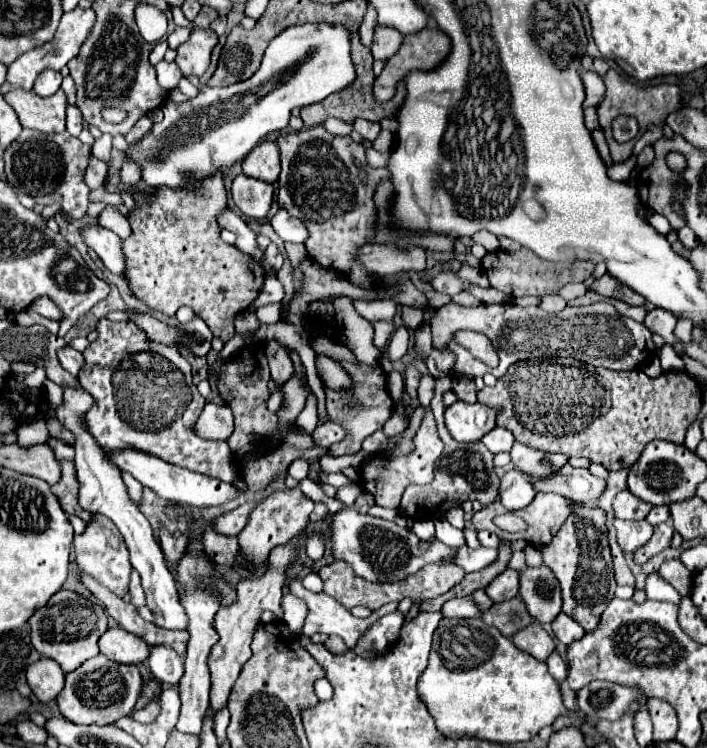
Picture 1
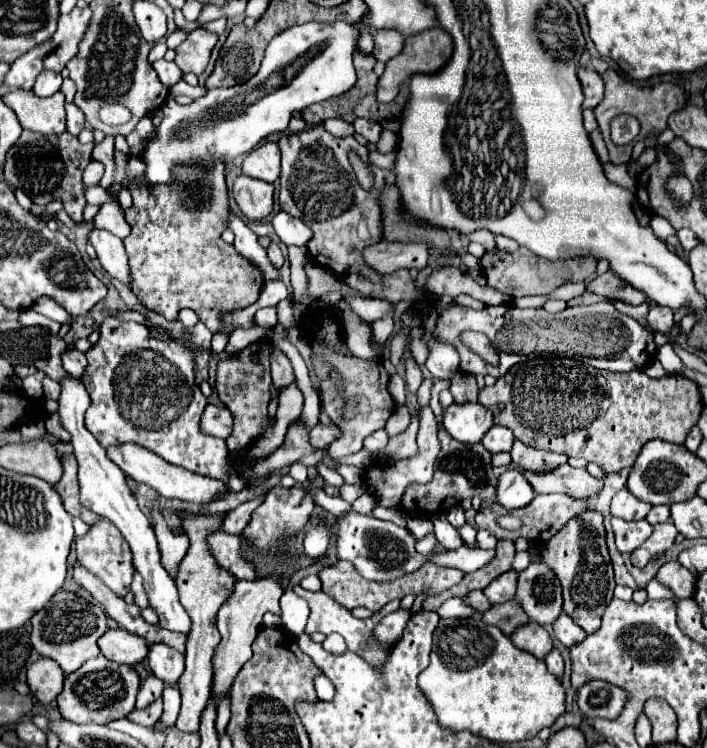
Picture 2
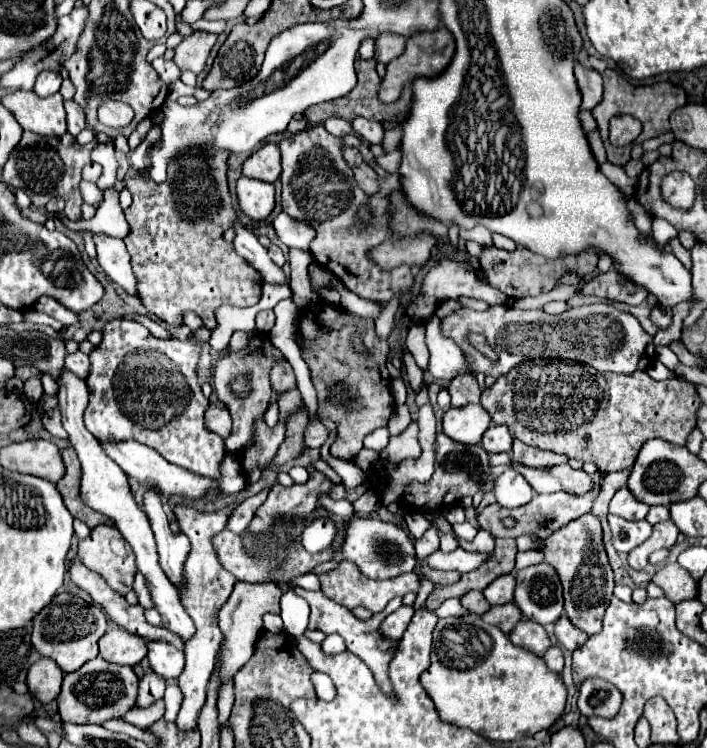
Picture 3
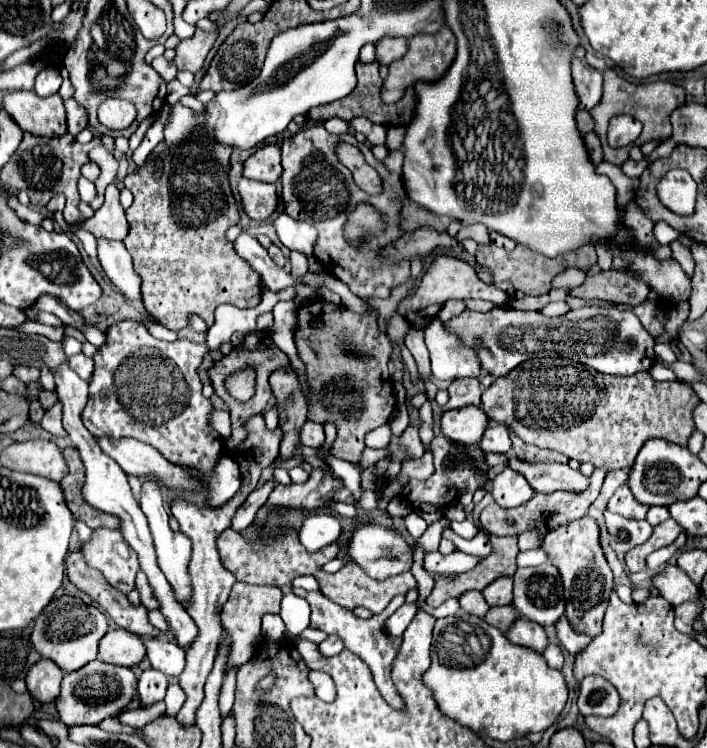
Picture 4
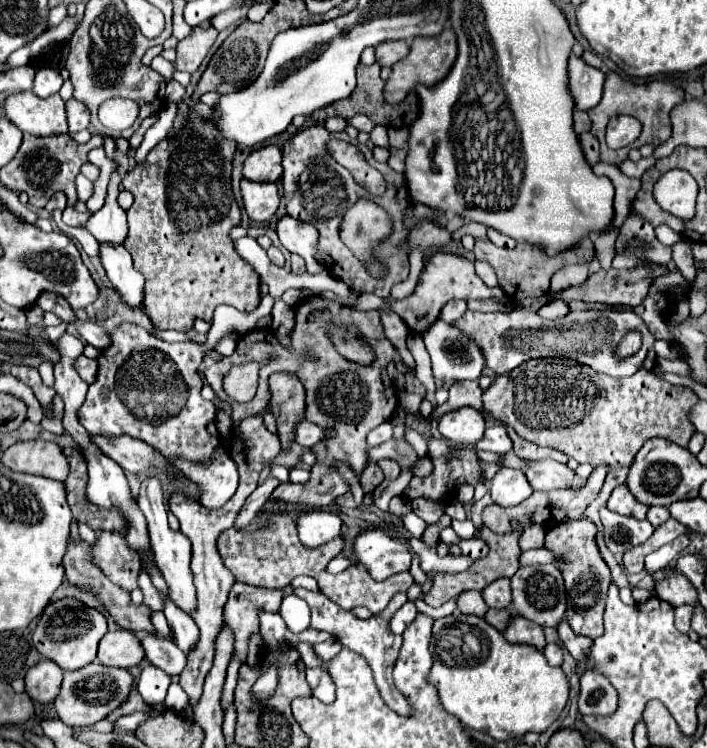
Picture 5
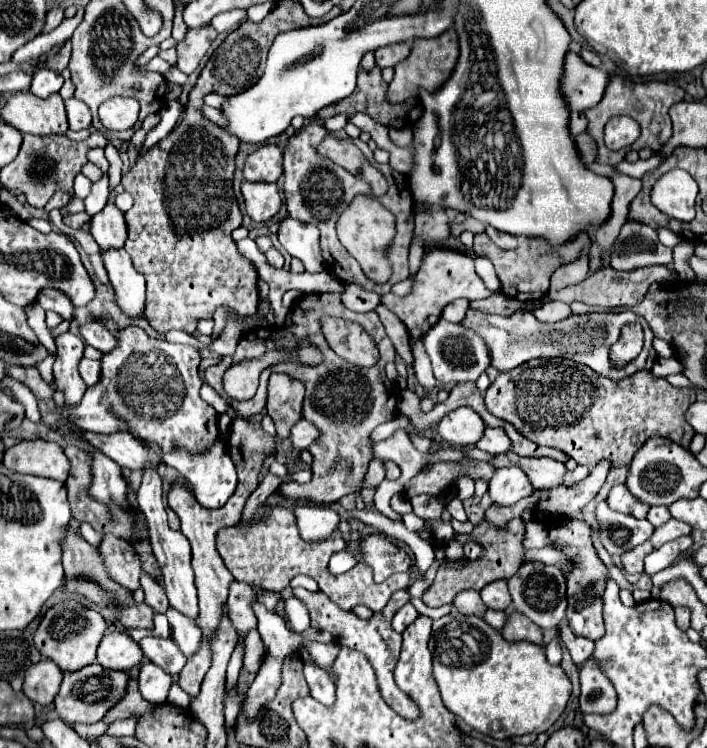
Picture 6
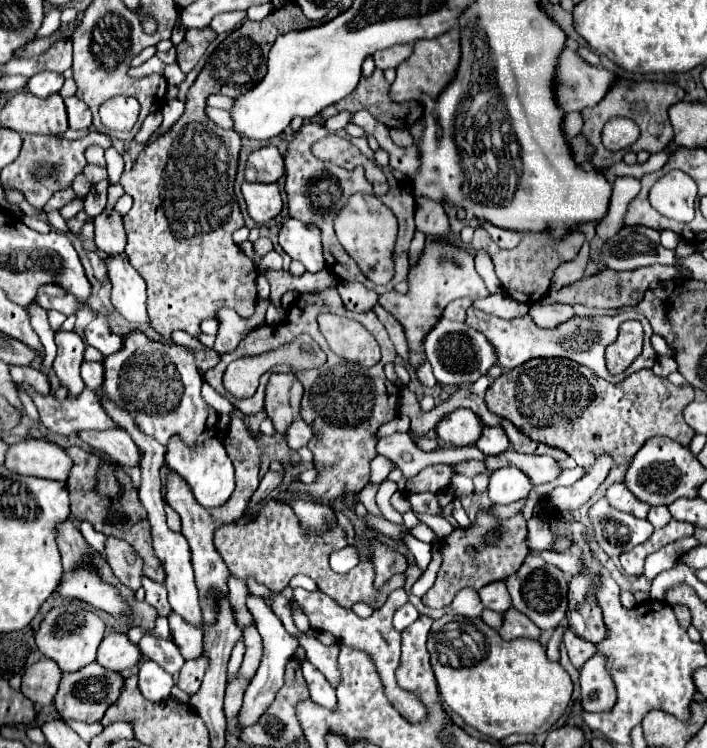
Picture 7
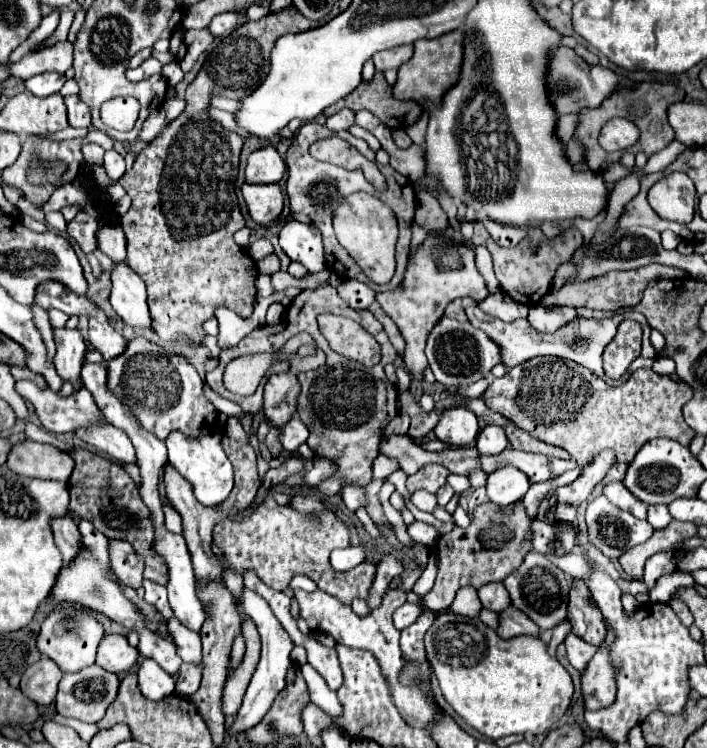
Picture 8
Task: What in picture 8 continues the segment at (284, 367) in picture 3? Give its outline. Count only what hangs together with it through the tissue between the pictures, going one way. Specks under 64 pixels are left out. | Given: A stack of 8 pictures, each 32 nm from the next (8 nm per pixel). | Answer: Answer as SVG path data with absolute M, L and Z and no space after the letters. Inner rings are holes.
M294 372L274 374L268 378L264 386L262 412L272 422L272 426L280 428L284 420L290 420L296 414L298 392L300 392L300 386L296 384Z

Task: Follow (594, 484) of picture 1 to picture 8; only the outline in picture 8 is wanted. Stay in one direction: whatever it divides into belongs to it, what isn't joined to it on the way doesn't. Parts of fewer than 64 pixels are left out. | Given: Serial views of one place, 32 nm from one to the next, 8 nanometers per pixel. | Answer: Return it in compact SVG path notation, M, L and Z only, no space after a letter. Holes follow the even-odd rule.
M510 446L496 456L480 456L480 464L482 464L482 470L486 474L490 474L496 468L502 468L502 466L514 466L514 468L522 470L530 478L530 482L550 480L550 468L548 468L546 456L514 450Z

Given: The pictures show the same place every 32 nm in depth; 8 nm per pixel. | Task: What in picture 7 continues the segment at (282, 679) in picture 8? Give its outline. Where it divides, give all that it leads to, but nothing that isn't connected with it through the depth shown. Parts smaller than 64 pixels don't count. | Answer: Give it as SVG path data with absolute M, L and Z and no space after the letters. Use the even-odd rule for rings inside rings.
M248 594L248 596L246 596L246 608L248 608L248 612L252 614L254 624L256 624L260 636L262 636L264 654L262 654L262 662L260 662L260 666L258 666L258 670L256 670L256 674L254 674L254 678L252 678L252 682L250 682L250 686L248 686L248 690L246 690L246 694L244 694L244 704L242 704L240 714L238 714L238 728L256 724L256 722L260 720L260 716L268 710L268 706L270 706L272 700L276 698L278 690L284 686L284 668L286 668L288 660L292 658L294 650L298 648L296 638L290 636L290 634L284 630L282 622L280 622L278 616L270 610L270 606L264 602L264 598L254 596L254 594Z

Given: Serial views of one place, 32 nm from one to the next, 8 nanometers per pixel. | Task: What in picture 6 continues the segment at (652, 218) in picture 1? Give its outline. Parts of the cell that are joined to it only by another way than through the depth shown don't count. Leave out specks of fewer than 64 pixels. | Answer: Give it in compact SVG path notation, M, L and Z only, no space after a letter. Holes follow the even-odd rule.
M660 228L658 230L658 236L660 236L660 242L668 248L674 248L678 242L680 242L680 236L676 236L670 228Z

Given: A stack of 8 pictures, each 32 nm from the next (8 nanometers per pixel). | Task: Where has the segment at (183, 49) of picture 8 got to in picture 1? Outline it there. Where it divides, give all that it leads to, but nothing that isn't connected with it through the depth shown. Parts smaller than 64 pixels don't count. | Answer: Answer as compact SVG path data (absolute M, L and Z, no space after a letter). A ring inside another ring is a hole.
M212 30L206 32L192 32L192 36L178 46L176 64L184 76L202 76L210 64L212 48L216 46L218 36Z

